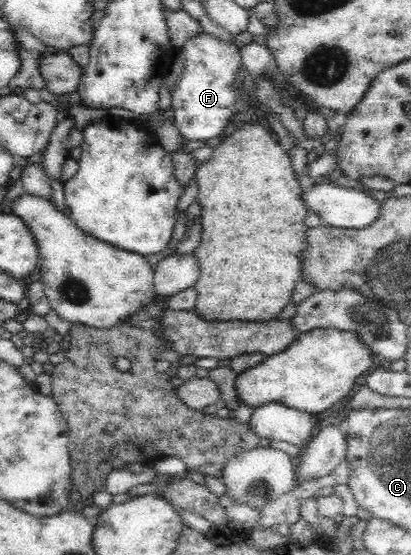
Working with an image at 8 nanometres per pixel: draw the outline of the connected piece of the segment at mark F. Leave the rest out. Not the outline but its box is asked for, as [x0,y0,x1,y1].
[170,33,252,142]

